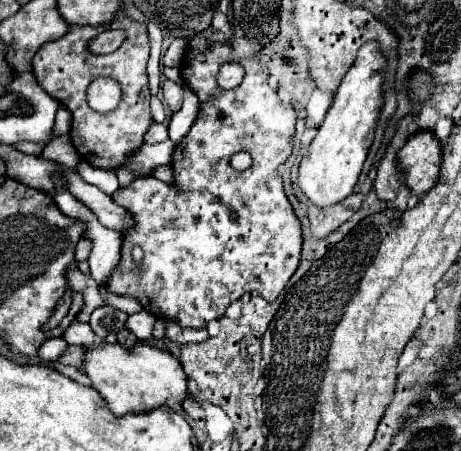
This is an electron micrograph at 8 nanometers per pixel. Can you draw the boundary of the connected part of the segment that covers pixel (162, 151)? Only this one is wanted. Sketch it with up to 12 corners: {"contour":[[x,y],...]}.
{"contour":[[171,141],[143,143],[123,167],[121,187],[149,175],[159,165],[171,165]]}

